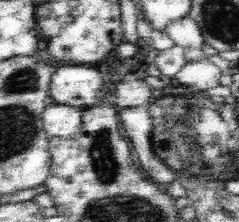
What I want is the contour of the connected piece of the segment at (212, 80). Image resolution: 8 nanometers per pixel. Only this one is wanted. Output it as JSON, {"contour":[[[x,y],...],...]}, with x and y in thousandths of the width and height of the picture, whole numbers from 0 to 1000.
{"contour":[[[870,270],[803,275],[736,333],[749,378],[787,405],[858,419],[874,396],[916,387],[925,311]]]}

